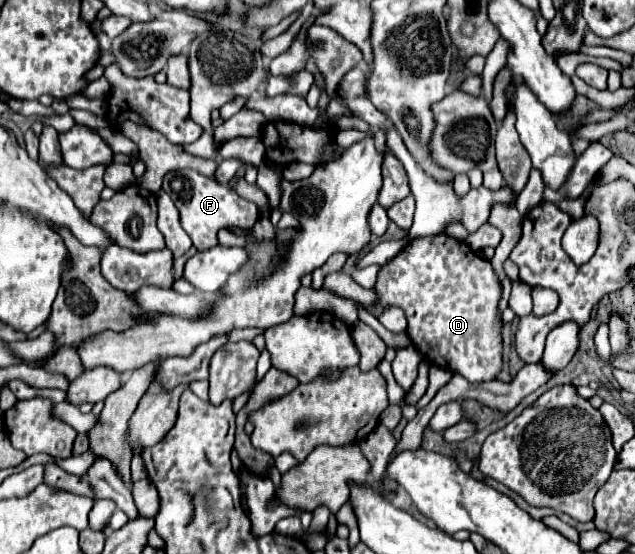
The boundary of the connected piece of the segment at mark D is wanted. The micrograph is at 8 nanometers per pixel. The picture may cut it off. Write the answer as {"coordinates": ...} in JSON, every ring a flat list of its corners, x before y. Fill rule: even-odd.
{"coordinates":[[439,233,439,235,429,235,429,237,419,237,419,239,411,239,389,263,385,263,379,271,375,289,379,293,379,305,397,305,405,311,407,315,407,335,411,337,411,343,415,345,415,349,423,355,423,359,427,359,429,363,435,363,451,373,459,373,461,377,465,377,469,383,483,383,483,381,493,381,497,379,501,367,503,367,503,339,501,339,501,331,503,331,503,317,499,311,499,301,501,301,501,281,497,277,497,273,493,271,491,263,487,259,481,259,465,241,459,241,447,233]]}

